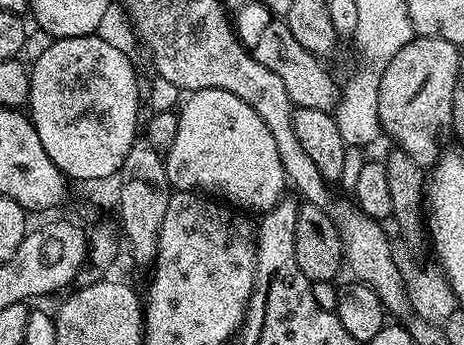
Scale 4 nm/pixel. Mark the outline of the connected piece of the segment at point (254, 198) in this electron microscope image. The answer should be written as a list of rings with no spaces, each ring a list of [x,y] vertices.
[[[207,88],[191,93],[187,99],[178,108],[178,134],[174,134],[174,142],[163,157],[165,174],[171,187],[177,192],[197,192],[219,198],[248,214],[269,212],[280,203],[286,189],[282,158],[278,158],[278,146],[274,146],[270,126],[266,126],[266,122],[254,114],[252,107],[238,98],[238,94],[230,94],[230,90]]]

